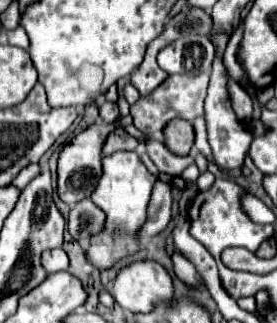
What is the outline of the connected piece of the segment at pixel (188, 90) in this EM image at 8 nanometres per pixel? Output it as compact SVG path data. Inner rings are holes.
M201 73L197 77L187 77L187 75L169 75L165 83L159 85L159 89L155 89L151 95L141 97L135 105L131 105L131 117L133 117L133 125L137 129L141 129L147 135L159 133L163 131L163 127L175 119L187 119L193 121L195 117L203 115L203 101L207 95L207 83L209 83L209 75Z

